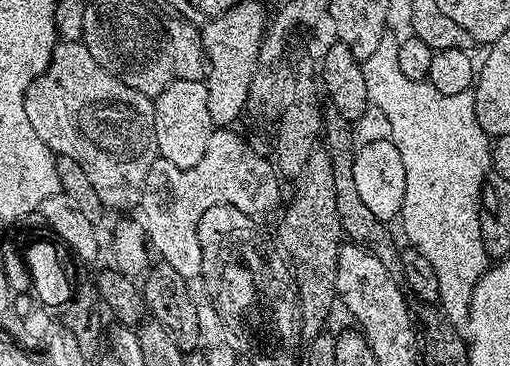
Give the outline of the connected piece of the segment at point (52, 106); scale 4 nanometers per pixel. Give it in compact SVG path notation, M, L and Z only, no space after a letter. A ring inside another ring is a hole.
M74 42L74 70L60 70L56 78L48 78L48 82L37 82L33 79L31 86L24 95L24 109L26 118L30 118L30 126L46 142L56 156L74 158L82 170L86 170L86 178L90 178L90 186L104 203L105 209L124 212L127 208L135 209L142 198L142 190L146 182L146 174L150 166L158 158L154 114L155 106L153 97L142 94L117 76L112 76L94 58L86 55L83 45ZM85 76L84 92L80 92L80 79Z

